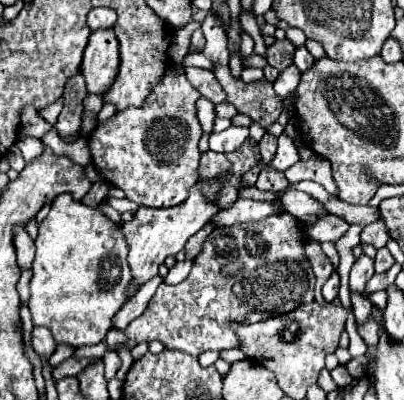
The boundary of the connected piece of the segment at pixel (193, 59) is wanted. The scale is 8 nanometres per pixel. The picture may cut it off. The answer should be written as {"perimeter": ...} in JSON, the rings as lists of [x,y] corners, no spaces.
{"perimeter":[[[199,52],[199,54],[187,54],[187,56],[183,58],[183,66],[187,66],[187,64],[199,66],[199,68],[213,68],[211,58],[207,58],[203,52]]]}

